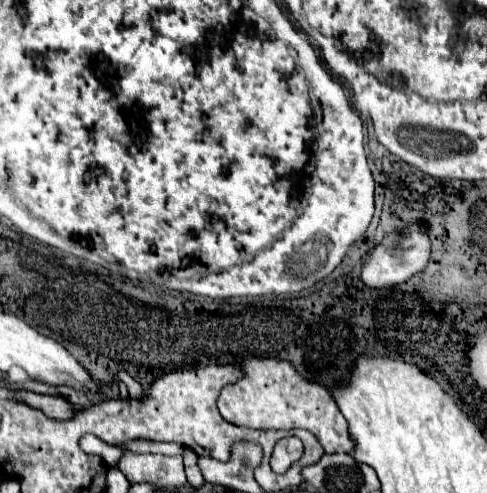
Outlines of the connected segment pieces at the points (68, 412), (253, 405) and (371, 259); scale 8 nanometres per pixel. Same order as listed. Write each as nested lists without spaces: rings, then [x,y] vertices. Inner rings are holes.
[[[18,392],[18,396],[26,404],[46,412],[50,418],[66,420],[66,418],[72,416],[72,406],[64,398],[54,398],[54,396],[50,395],[34,394],[34,392]]]
[[[250,360],[244,364],[246,376],[226,386],[218,396],[218,410],[226,422],[250,428],[306,428],[318,436],[324,452],[352,452],[348,424],[338,410],[334,398],[324,386],[304,380],[288,362]]]
[[[410,226],[410,230],[404,236],[390,234],[382,240],[380,246],[376,246],[370,252],[366,264],[362,266],[360,280],[368,288],[376,288],[376,290],[392,288],[396,284],[404,284],[408,278],[422,272],[424,266],[428,264],[428,258],[430,258],[430,242],[428,242],[428,236],[426,236],[426,228],[424,226]]]

